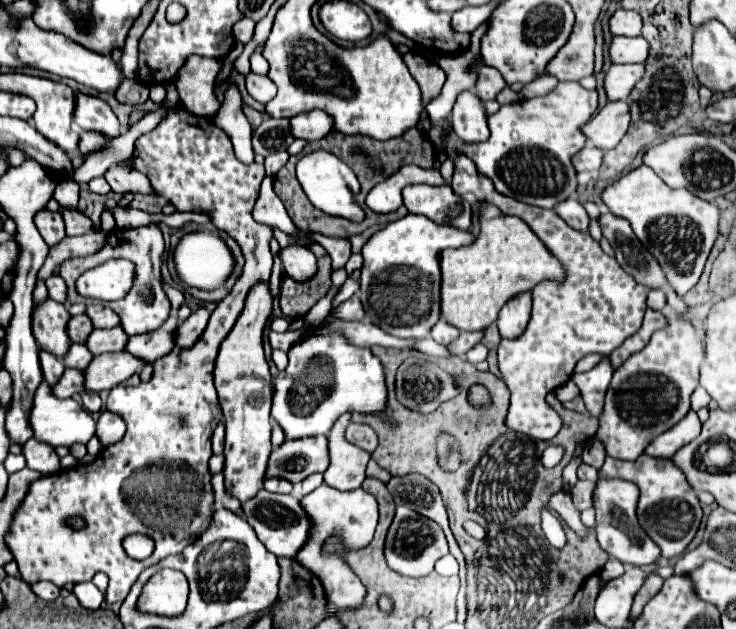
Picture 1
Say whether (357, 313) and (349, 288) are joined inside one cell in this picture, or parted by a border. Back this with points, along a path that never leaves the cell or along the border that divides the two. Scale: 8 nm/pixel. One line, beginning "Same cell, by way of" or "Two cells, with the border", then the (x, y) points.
Two cells, with the border (333, 310), (336, 310), (342, 303), (345, 303), (347, 300), (349, 300), (349, 298), (352, 298), (354, 295), (357, 294)

